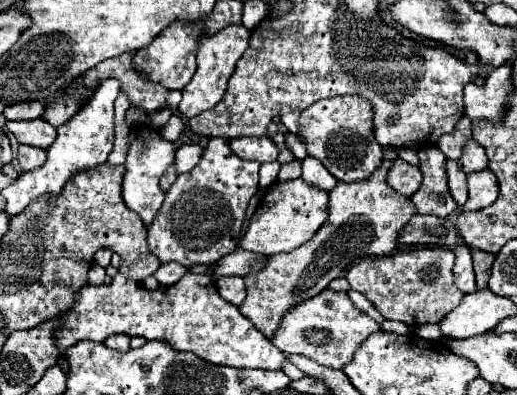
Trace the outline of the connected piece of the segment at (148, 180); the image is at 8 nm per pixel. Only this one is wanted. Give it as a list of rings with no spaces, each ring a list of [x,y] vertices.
[[[151,128],[151,146],[139,134],[131,132],[129,152],[127,152],[127,160],[125,160],[125,176],[123,176],[123,202],[129,210],[137,212],[147,226],[153,222],[153,218],[157,216],[157,212],[163,204],[163,192],[159,188],[159,178],[173,164],[175,150],[177,150],[177,144],[161,138],[159,130]]]

